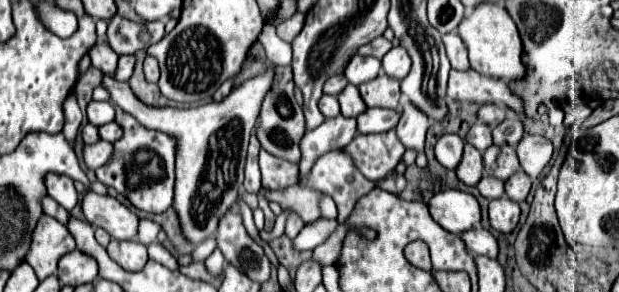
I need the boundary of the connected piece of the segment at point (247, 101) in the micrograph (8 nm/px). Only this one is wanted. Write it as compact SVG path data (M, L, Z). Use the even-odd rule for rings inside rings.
M273 67L267 73L245 81L241 87L233 89L221 103L211 101L199 107L151 107L135 97L129 83L115 81L105 75L103 85L111 93L111 101L119 105L123 111L131 113L143 127L157 129L167 133L177 143L177 159L175 159L175 199L173 209L179 217L179 225L183 237L197 245L209 239L217 231L219 219L237 205L243 185L243 167L249 145L249 133L255 127L255 121L261 111L261 103L265 93L271 89ZM211 135L211 143L209 143ZM227 175L227 177L225 177ZM227 183L227 185L225 185Z

